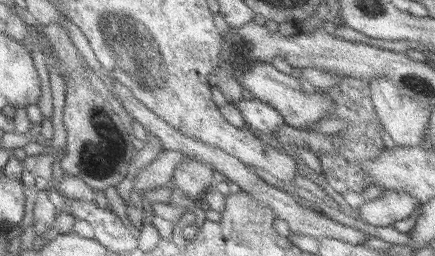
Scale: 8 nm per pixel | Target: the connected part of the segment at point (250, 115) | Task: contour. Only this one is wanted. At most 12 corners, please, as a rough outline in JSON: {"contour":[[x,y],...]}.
{"contour":[[240,98],[236,108],[252,127],[273,136],[287,125],[269,102]]}

